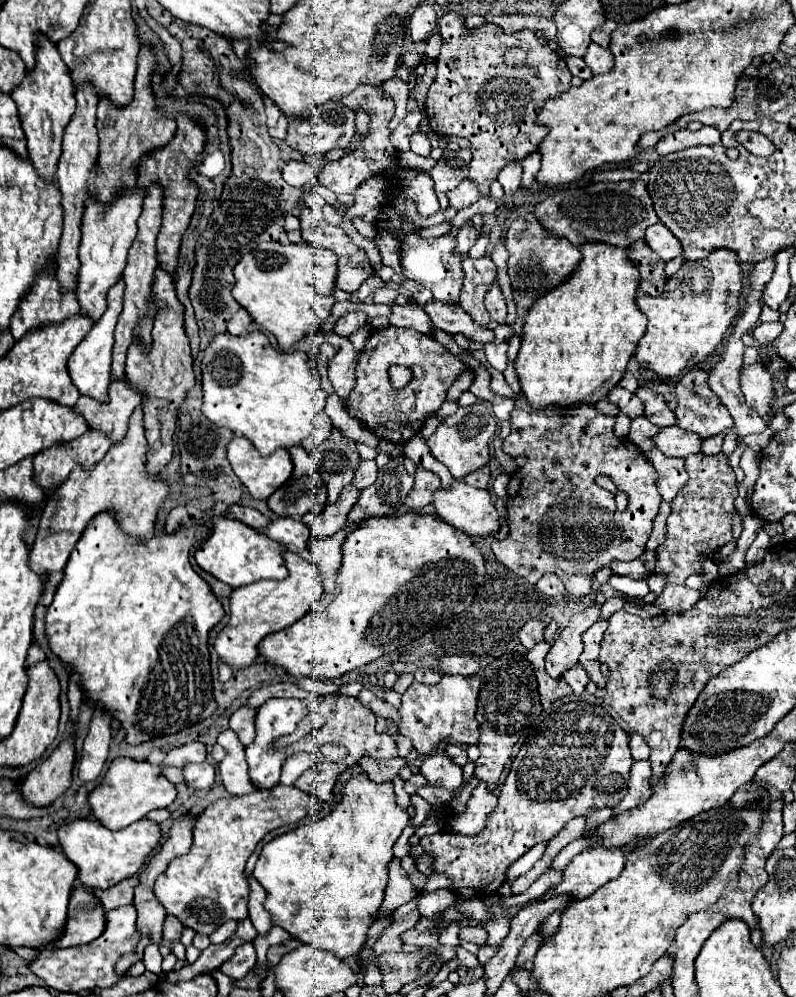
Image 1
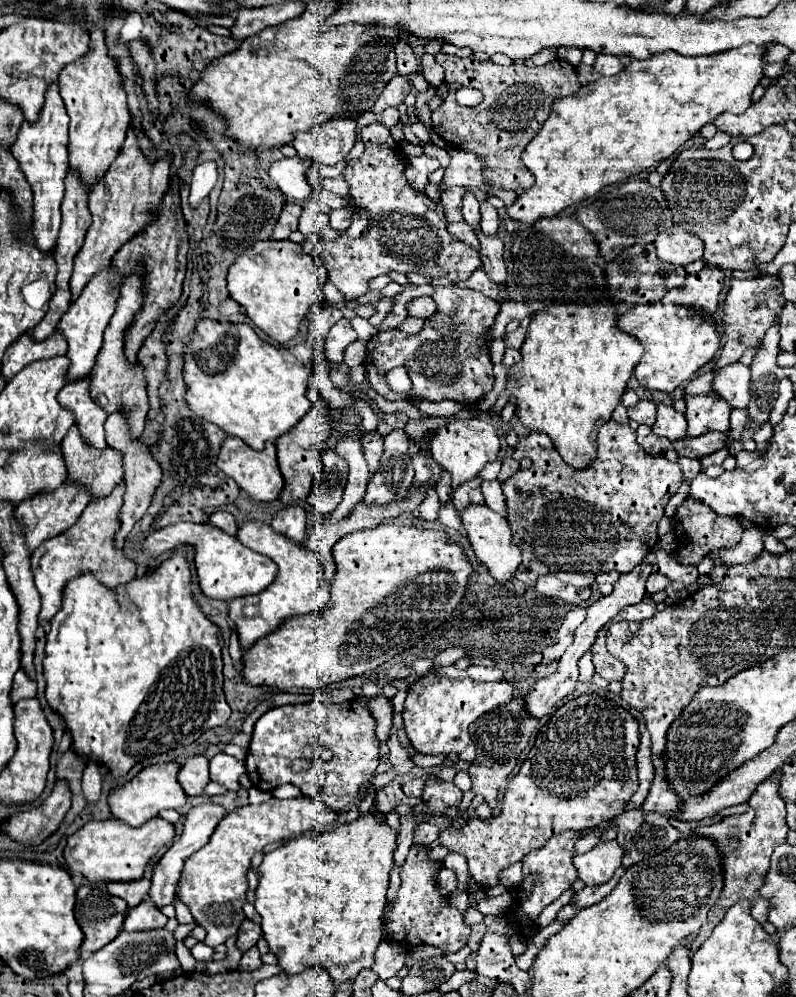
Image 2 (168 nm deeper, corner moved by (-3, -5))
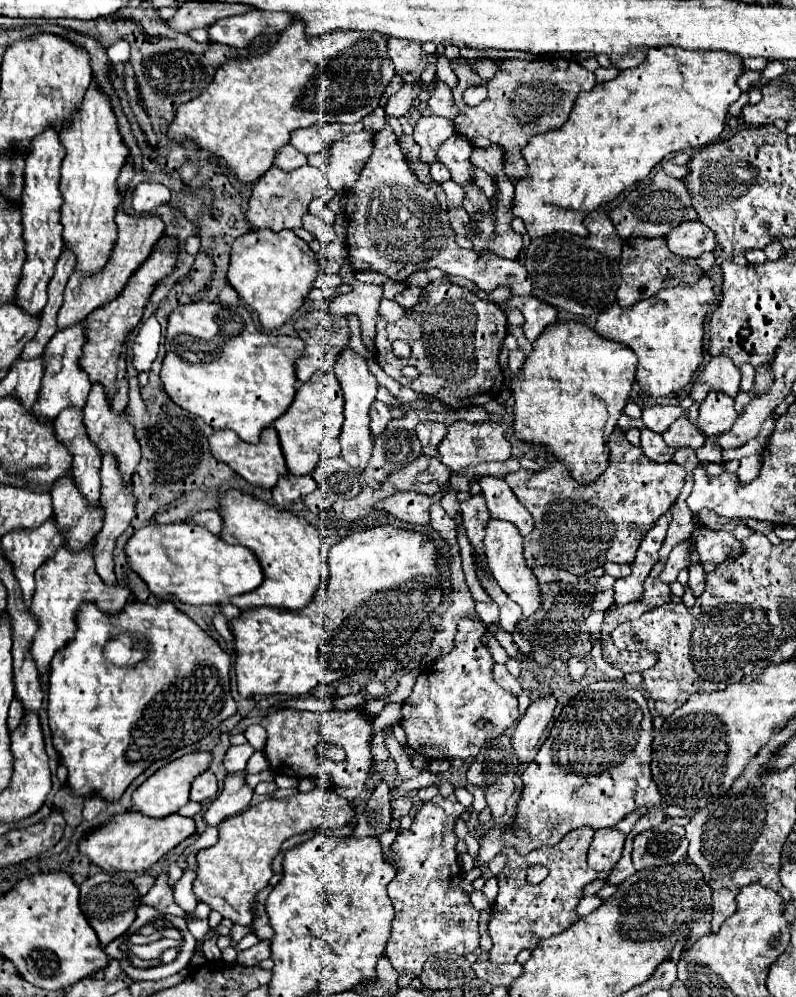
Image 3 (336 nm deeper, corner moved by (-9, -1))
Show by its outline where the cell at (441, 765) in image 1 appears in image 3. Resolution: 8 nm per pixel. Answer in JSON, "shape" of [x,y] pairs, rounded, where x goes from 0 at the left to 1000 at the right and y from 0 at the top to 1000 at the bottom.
{"shape":[[[550,796],[543,802],[530,806],[530,810],[518,820],[518,828],[513,832],[503,835],[500,841],[490,849],[490,859],[485,859],[485,863],[490,867],[495,867],[497,879],[487,887],[487,899],[492,903],[497,919],[492,923],[492,939],[487,943],[482,959],[490,963],[492,971],[500,977],[518,977],[520,981],[525,981],[533,965],[543,957],[568,955],[575,959],[585,959],[601,951],[601,943],[603,943],[601,913],[593,909],[590,899],[578,891],[580,871],[575,867],[575,857],[570,853],[573,845],[575,845],[575,841],[570,837],[570,828],[583,812],[585,810],[570,798],[558,800]]]}

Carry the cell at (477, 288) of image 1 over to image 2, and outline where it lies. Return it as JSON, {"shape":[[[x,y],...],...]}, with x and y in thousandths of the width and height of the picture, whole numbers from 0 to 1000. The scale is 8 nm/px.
{"shape":[[[550,287],[543,299],[550,305],[553,317],[538,319],[530,333],[510,335],[505,331],[485,331],[465,339],[457,361],[462,383],[477,397],[492,401],[492,391],[485,387],[482,375],[495,367],[510,367],[520,385],[515,397],[538,403],[563,399],[578,405],[598,405],[621,387],[611,333],[621,325],[628,305],[611,299],[603,291],[575,287]]]}

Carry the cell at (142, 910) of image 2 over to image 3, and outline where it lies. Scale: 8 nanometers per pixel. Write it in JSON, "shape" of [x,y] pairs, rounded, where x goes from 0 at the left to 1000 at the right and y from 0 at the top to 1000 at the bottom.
{"shape":[[[201,877],[196,881],[196,887],[188,891],[186,899],[178,901],[178,907],[191,907],[191,909],[201,911],[201,915],[206,915],[206,917],[219,917],[219,919],[229,919],[229,921],[239,919],[219,905],[219,895],[211,887],[211,877]]]}

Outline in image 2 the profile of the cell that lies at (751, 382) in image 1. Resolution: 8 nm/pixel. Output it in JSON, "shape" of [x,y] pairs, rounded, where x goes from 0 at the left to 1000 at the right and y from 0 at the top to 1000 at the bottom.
{"shape":[[[922,363],[912,369],[905,369],[897,377],[897,391],[920,409],[940,409],[942,405],[942,367]]]}

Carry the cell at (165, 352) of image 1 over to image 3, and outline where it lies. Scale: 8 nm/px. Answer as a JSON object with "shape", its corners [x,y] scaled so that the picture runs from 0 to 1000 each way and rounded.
{"shape":[[[141,455],[131,457],[128,461],[128,469],[126,469],[126,508],[131,510],[131,526],[128,532],[121,536],[118,540],[118,562],[121,562],[121,576],[126,578],[126,582],[131,582],[133,586],[146,586],[146,578],[143,578],[143,564],[141,564],[141,550],[146,540],[161,530],[166,518],[168,518],[168,506],[171,499],[166,497],[166,487],[156,487],[151,481],[151,473],[146,469],[146,461],[141,459]]]}

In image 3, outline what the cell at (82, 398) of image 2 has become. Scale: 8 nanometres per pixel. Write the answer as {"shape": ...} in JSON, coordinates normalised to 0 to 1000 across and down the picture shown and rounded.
{"shape":[[[78,411],[70,419],[70,435],[75,437],[75,445],[90,453],[90,475],[95,477],[95,487],[111,497],[111,502],[116,502],[116,506],[123,506],[128,455],[106,431],[103,411]]]}

